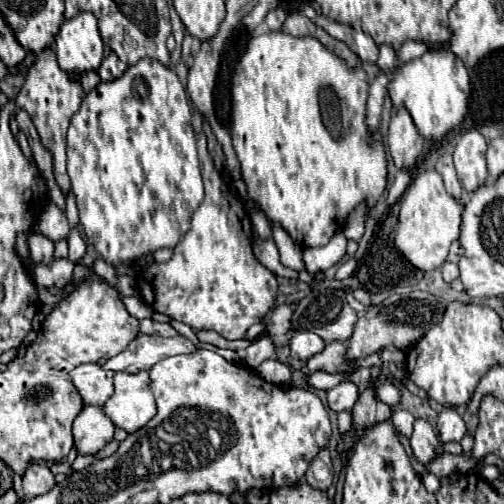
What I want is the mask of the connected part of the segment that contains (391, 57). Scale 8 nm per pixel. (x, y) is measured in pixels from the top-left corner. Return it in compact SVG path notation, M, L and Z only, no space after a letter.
M387 44L381 46L381 54L379 54L379 60L377 60L377 66L381 72L387 72L395 66L395 50L389 48Z

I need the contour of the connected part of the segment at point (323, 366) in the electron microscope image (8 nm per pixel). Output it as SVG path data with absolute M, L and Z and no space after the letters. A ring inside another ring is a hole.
M345 342L327 344L325 350L315 354L315 356L311 356L305 366L307 366L309 372L323 370L323 372L329 372L329 374L355 368L355 364L345 364Z

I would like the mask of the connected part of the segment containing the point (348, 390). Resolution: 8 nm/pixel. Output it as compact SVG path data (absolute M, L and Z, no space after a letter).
M345 380L345 382L337 384L335 388L327 390L327 402L329 402L329 408L335 410L335 412L351 410L353 404L357 402L357 398L359 398L359 388L357 388L351 380Z

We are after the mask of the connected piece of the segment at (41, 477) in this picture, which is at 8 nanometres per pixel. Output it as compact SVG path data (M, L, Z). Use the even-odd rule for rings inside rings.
M31 464L23 474L25 498L35 498L49 492L55 486L55 478L47 464Z

